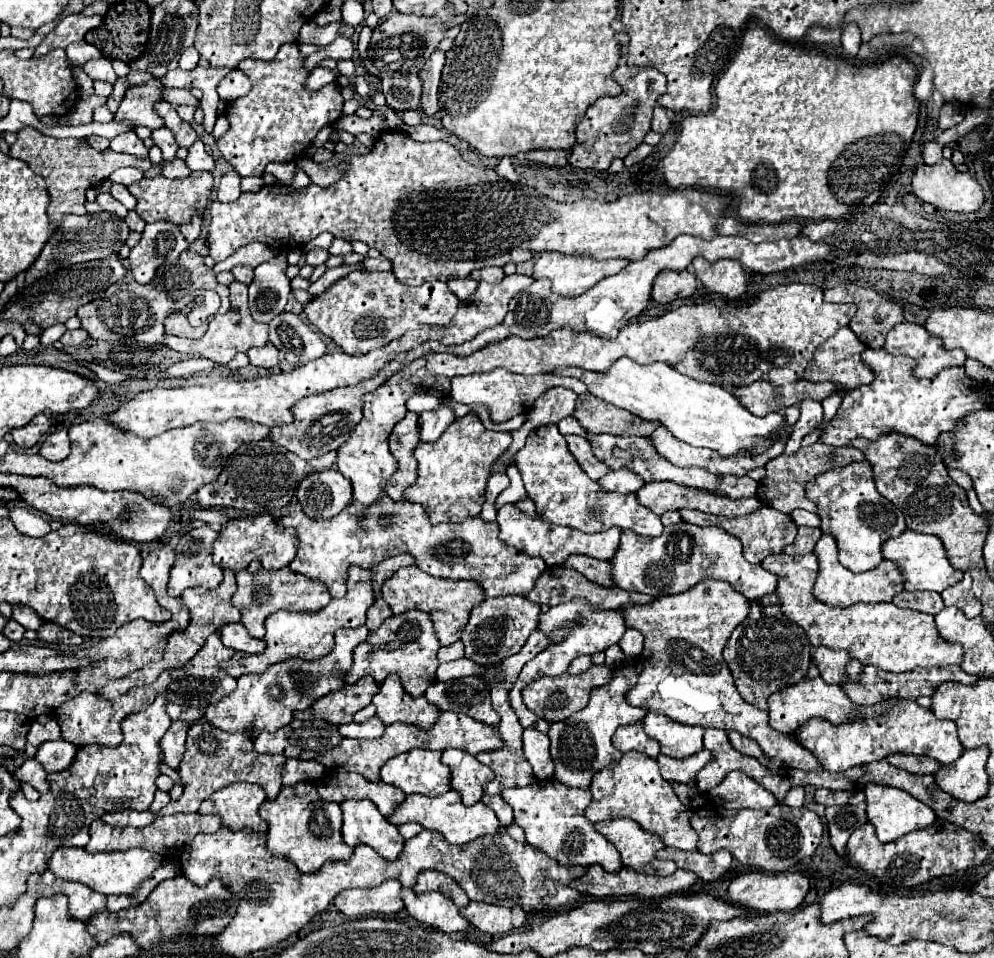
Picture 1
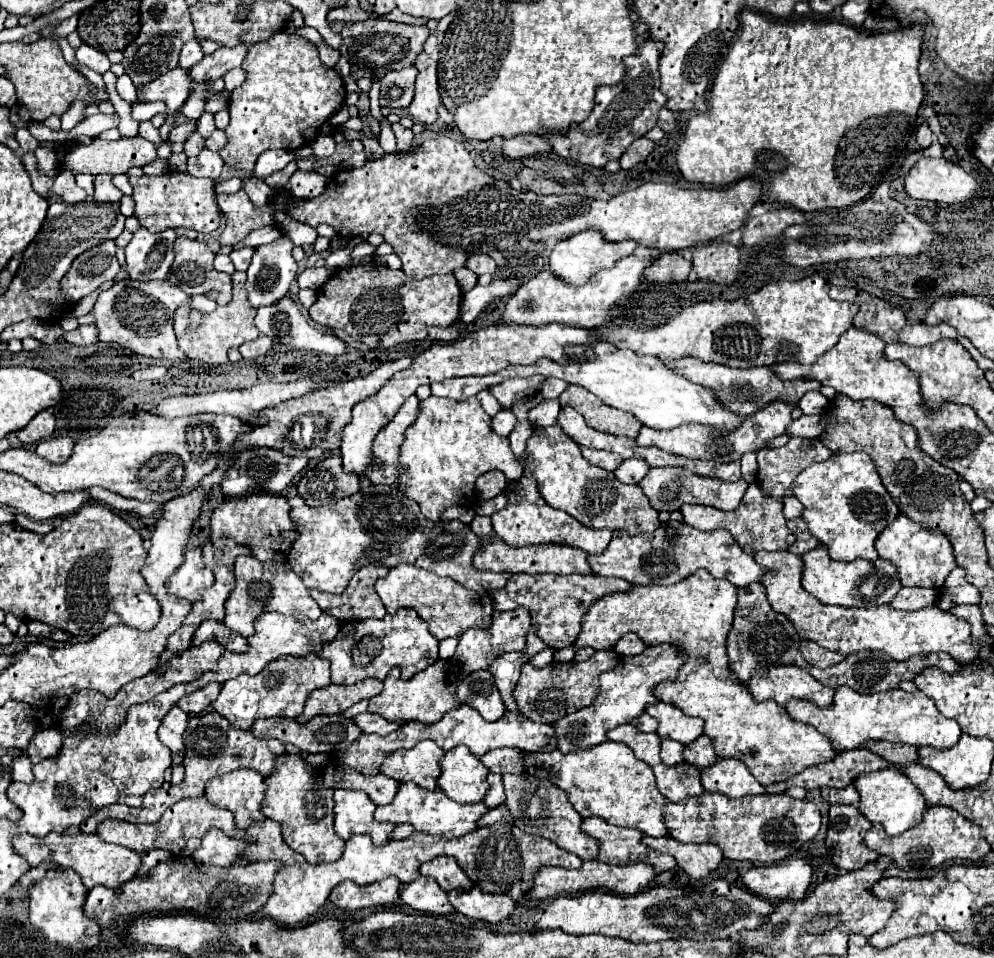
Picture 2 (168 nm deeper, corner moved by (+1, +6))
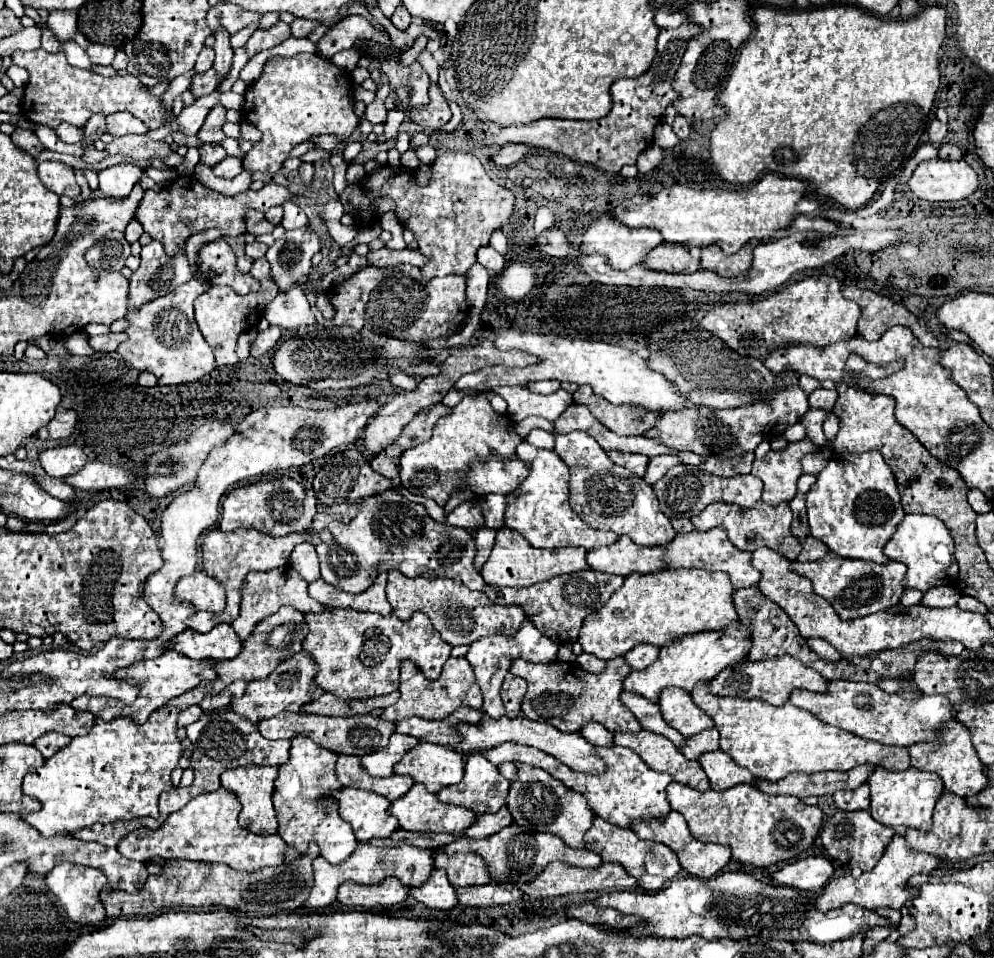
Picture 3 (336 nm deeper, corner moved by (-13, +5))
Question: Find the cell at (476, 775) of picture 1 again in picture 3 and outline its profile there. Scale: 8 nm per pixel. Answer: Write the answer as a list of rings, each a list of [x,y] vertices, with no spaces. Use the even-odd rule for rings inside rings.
[[[474,753],[466,757],[462,781],[440,789],[436,795],[442,803],[462,805],[474,813],[496,813],[506,803],[508,789],[510,781],[480,753]]]

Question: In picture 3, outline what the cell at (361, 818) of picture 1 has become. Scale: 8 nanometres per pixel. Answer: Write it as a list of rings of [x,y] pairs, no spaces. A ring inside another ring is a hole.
[[[338,789],[332,793],[338,801],[340,815],[352,825],[360,843],[372,837],[390,837],[398,829],[396,817],[388,813],[390,801],[378,793],[362,789]]]

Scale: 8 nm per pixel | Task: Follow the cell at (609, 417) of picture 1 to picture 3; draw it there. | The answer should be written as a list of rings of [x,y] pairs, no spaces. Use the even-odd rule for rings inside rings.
[[[588,385],[578,387],[574,401],[586,405],[602,425],[620,435],[644,435],[658,419],[658,411],[648,411],[640,405],[610,405],[604,397],[594,395]]]

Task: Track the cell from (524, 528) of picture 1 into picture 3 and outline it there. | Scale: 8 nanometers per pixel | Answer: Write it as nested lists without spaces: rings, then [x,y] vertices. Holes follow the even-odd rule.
[[[522,441],[516,447],[516,455],[530,463],[530,475],[524,479],[524,483],[508,493],[506,497],[506,511],[504,521],[506,527],[518,531],[524,535],[532,547],[546,547],[546,549],[558,549],[558,547],[584,547],[584,549],[596,549],[602,545],[612,545],[618,535],[612,531],[596,531],[588,523],[584,523],[574,509],[568,503],[568,467],[562,463],[562,459],[548,449],[538,449]]]

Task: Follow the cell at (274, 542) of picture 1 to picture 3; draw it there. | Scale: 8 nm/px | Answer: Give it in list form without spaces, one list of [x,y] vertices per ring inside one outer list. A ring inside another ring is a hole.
[[[276,477],[276,479],[260,479],[258,483],[240,485],[232,489],[222,503],[220,529],[234,531],[238,527],[254,527],[272,537],[284,537],[294,531],[310,529],[316,515],[316,503],[308,501],[306,489],[300,481],[292,477]]]

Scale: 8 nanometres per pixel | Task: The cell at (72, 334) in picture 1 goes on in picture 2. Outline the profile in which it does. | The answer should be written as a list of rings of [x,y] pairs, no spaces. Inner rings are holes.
[[[78,326],[76,330],[70,330],[64,334],[64,340],[76,346],[88,346],[94,344],[96,338],[96,326]]]

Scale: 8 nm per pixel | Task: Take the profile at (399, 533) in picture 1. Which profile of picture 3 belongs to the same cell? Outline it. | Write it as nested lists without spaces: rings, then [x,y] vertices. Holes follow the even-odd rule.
[[[398,491],[366,497],[360,505],[358,517],[348,525],[340,523],[336,517],[318,513],[312,529],[330,529],[332,533],[332,541],[316,547],[322,579],[348,593],[362,593],[380,573],[390,569],[398,569],[410,579],[450,577],[460,585],[478,591],[482,591],[486,585],[480,573],[474,569],[474,537],[466,529],[434,521],[422,505],[408,501]]]

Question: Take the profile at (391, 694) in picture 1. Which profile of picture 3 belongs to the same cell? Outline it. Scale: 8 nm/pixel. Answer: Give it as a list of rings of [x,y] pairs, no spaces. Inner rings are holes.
[[[450,657],[444,663],[442,675],[436,681],[426,679],[412,661],[402,661],[398,691],[400,691],[400,699],[394,705],[386,707],[382,713],[382,719],[386,721],[402,721],[406,717],[444,719],[452,713],[452,709],[458,709],[458,707],[472,707],[472,709],[482,707],[482,693],[476,683],[474,669],[464,657]]]

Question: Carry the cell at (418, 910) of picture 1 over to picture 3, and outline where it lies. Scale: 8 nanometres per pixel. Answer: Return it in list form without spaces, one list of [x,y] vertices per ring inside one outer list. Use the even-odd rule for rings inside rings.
[[[434,869],[420,887],[410,887],[408,893],[416,901],[420,901],[432,909],[452,909],[454,905],[458,905],[454,887],[450,885],[450,881],[442,869]]]

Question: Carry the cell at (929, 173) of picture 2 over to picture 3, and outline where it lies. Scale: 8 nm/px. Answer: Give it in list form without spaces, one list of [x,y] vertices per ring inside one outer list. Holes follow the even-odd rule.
[[[928,159],[922,161],[908,179],[910,191],[926,201],[960,201],[978,187],[978,175],[966,161]]]

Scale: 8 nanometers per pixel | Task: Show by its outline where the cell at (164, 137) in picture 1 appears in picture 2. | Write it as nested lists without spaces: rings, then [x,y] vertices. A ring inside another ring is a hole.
[[[192,124],[174,126],[174,128],[170,130],[170,134],[168,134],[168,142],[170,142],[170,144],[174,144],[174,142],[184,142],[184,140],[188,138],[188,134],[190,134],[194,128],[196,128],[196,126],[192,126]]]

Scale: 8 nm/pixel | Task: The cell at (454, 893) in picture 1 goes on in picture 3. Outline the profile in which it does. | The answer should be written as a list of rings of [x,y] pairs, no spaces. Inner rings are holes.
[[[444,851],[434,853],[434,867],[444,869],[454,887],[468,885],[486,885],[490,883],[490,873],[484,859],[476,853],[454,853],[448,855]]]

